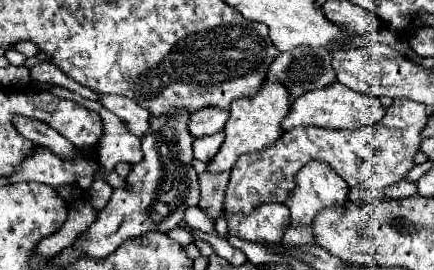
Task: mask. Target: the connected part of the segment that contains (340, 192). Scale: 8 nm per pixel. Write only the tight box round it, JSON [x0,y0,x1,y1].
[283,161,349,249]

